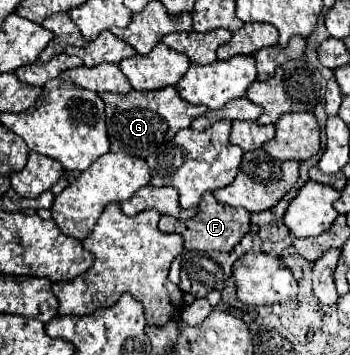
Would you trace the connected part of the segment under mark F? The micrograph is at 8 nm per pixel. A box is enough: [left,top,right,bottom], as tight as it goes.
[159,193,251,251]

